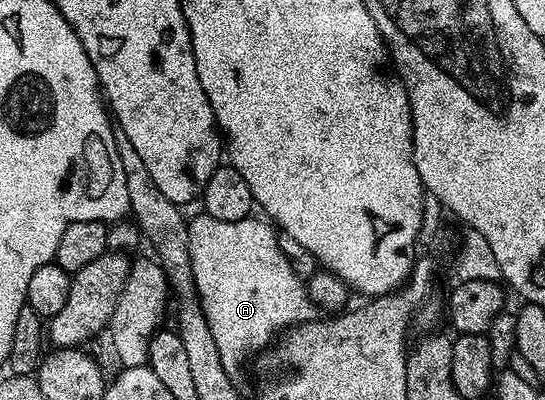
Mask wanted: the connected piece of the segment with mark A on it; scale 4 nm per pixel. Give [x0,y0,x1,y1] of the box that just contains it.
[188,214,315,374]

